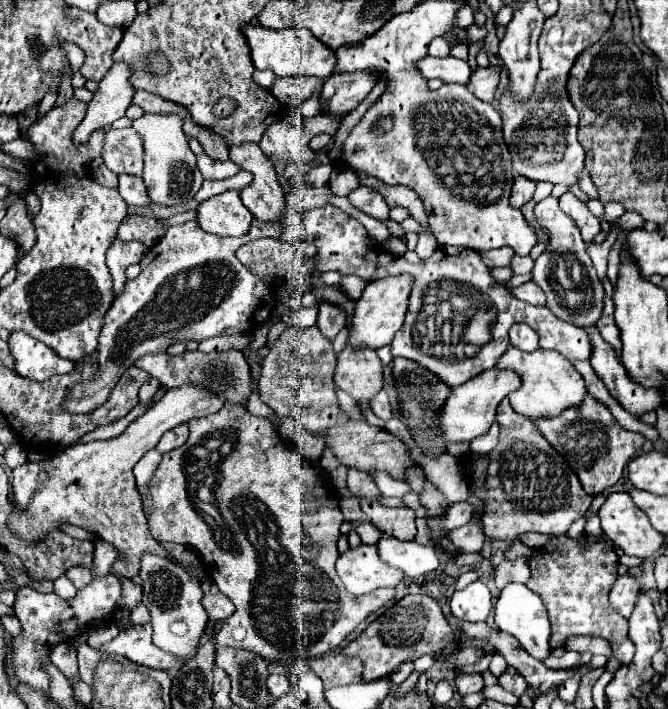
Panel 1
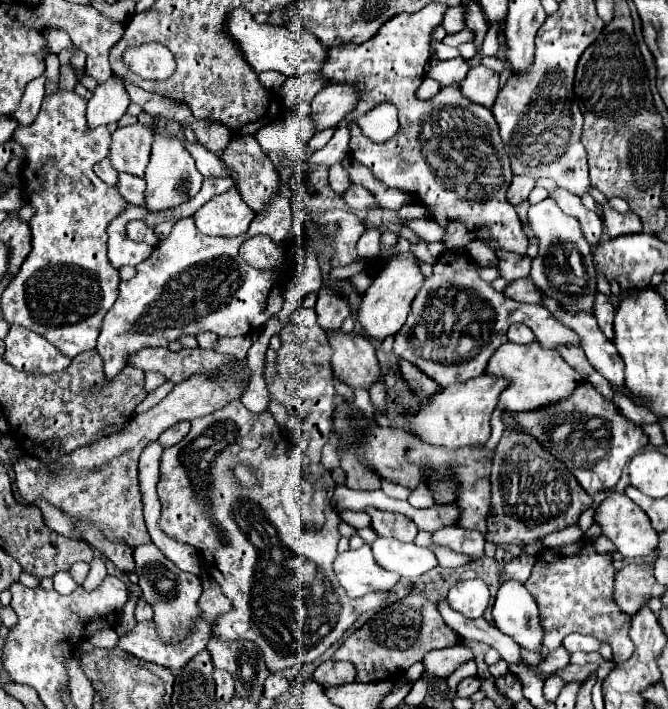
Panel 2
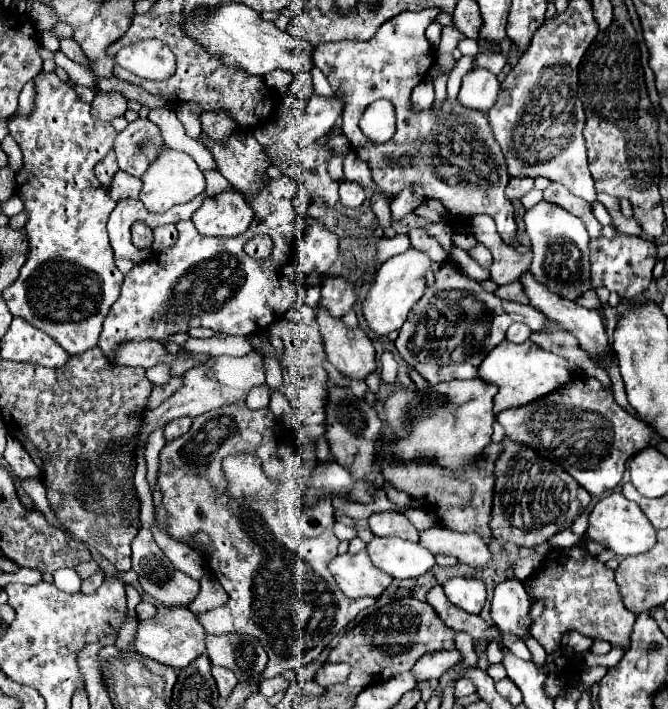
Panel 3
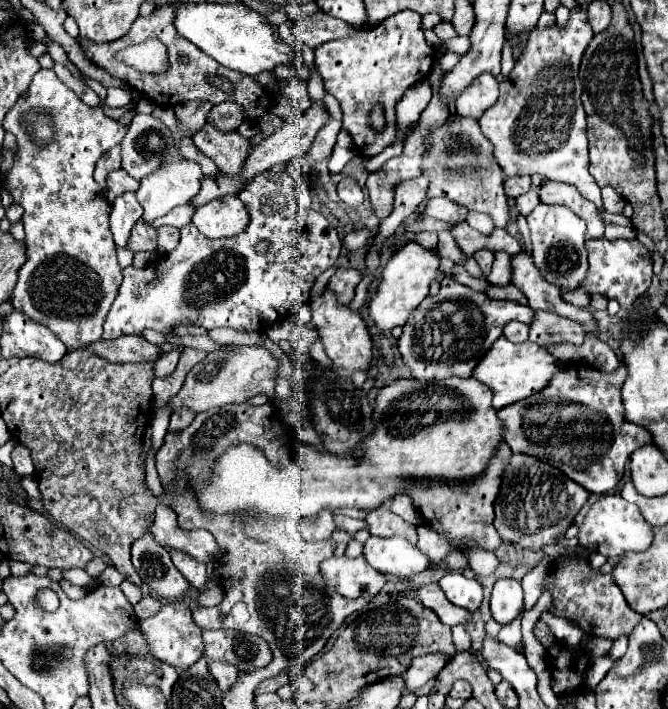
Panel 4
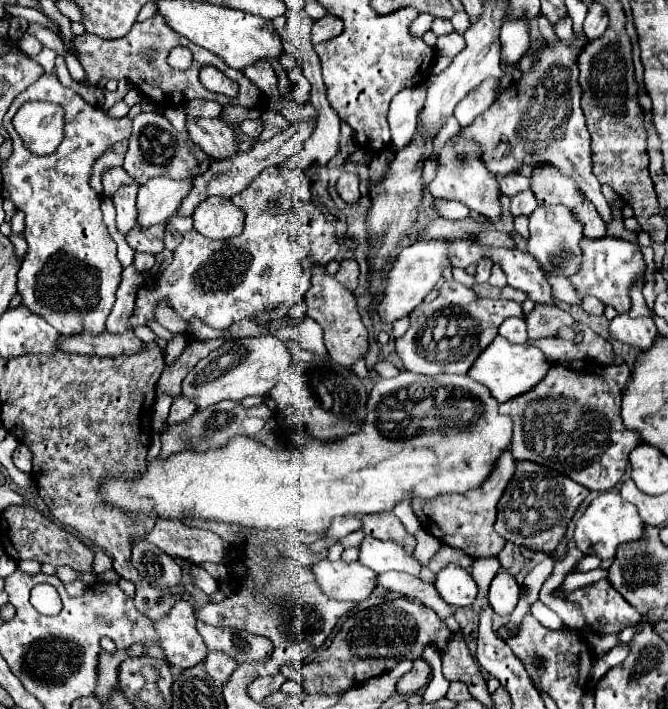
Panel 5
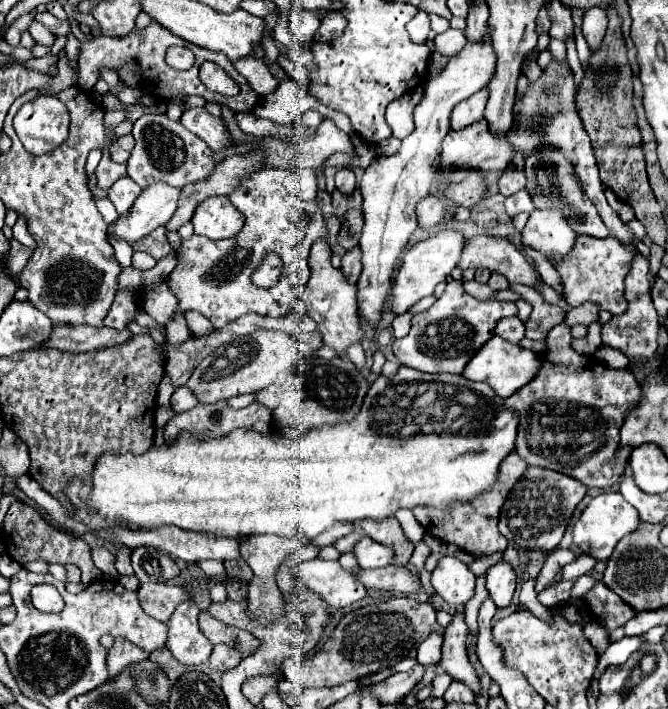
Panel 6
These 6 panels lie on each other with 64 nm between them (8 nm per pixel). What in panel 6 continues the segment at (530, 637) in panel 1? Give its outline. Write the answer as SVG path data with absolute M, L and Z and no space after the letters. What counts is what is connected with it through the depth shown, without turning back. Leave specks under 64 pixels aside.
M504 560L496 562L494 566L488 568L488 582L486 588L490 592L490 598L498 608L506 608L512 604L512 596L516 590L516 574L510 564Z

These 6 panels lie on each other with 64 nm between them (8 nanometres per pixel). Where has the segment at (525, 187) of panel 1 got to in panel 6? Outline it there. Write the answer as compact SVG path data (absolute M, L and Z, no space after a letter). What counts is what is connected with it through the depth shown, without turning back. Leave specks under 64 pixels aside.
M508 168L506 172L502 172L500 180L498 180L498 188L504 196L512 196L516 192L520 192L526 186L526 176L524 172L518 172L516 168Z

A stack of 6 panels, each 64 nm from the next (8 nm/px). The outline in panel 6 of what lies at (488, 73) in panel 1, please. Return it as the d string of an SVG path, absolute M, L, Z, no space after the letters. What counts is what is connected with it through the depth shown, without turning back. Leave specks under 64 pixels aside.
M488 88L472 94L468 100L462 100L460 104L456 104L456 108L452 110L452 118L450 118L452 130L462 130L462 128L470 126L472 122L480 120L484 116L486 102L488 102Z

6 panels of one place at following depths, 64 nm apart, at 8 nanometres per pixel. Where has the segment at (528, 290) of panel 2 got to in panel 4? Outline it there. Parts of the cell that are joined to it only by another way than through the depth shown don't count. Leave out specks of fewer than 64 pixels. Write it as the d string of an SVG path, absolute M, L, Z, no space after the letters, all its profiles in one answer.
M508 284L508 286L490 286L486 294L490 298L494 298L494 300L512 300L512 302L518 302L518 304L526 304L526 296L520 290L516 290L514 284Z

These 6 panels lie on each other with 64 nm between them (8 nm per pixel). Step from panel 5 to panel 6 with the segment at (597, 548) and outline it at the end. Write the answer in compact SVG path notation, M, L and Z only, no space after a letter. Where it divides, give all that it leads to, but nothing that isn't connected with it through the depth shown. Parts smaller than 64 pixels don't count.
M602 492L596 498L590 500L590 504L586 506L586 510L582 512L582 516L578 518L578 522L574 524L574 544L584 552L594 556L596 560L608 560L610 554L614 552L616 544L622 540L622 536L634 532L640 524L638 512L636 508L632 508L632 504L628 504L620 492Z

